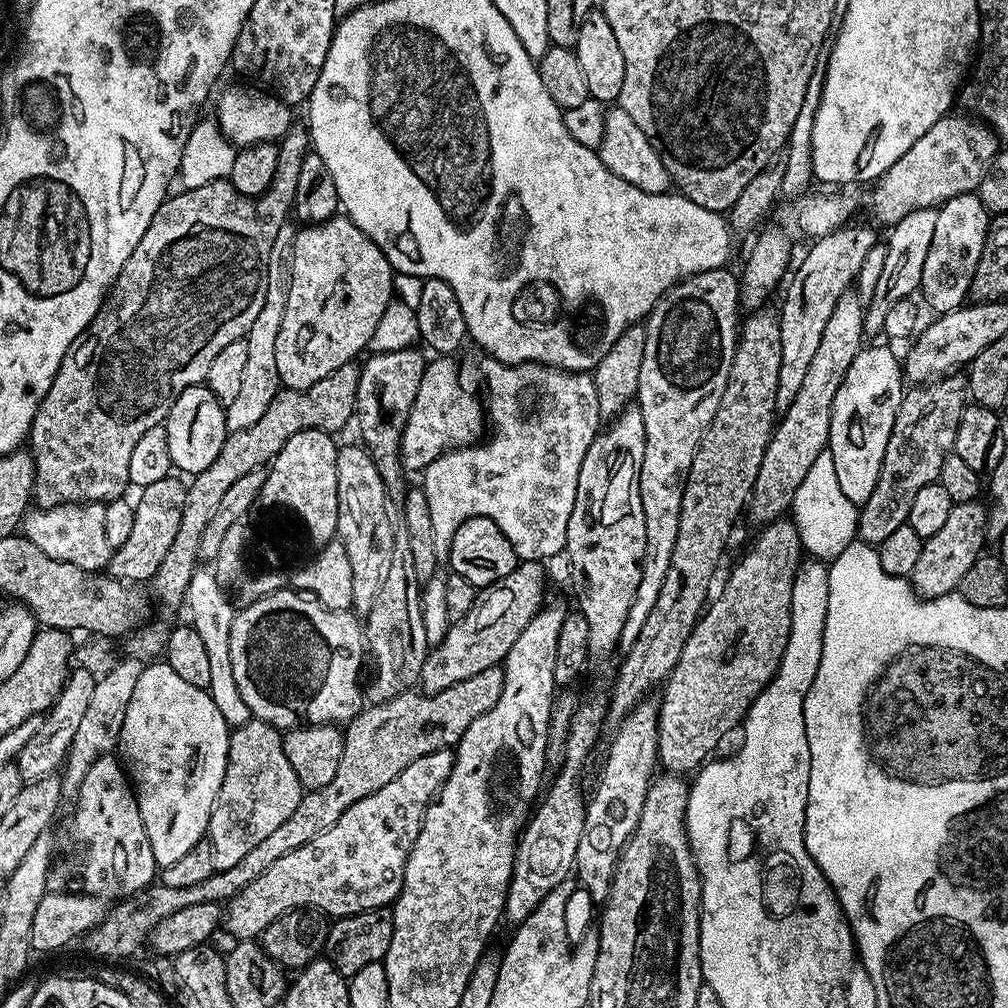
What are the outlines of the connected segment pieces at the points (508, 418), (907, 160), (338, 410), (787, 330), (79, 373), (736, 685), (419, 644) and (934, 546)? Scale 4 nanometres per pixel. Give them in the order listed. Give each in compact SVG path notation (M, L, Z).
M484 358L480 364L480 372L484 375L485 386L488 387L486 412L490 417L490 428L496 431L496 436L490 438L488 436L487 439L475 446L446 451L436 461L430 462L422 471L422 477L424 477L422 487L426 494L426 502L430 502L430 522L434 525L434 550L437 557L447 557L450 542L454 538L458 526L462 526L462 522L475 516L488 516L494 522L498 522L502 534L506 534L506 538L510 538L510 546L514 546L516 555L521 561L548 562L551 556L556 556L559 552L561 555L565 551L564 543L566 542L566 530L570 526L570 510L574 510L574 498L578 494L578 470L582 470L582 458L586 458L594 438L602 428L596 381L586 372L563 372L560 368L551 368L545 364L503 364L501 360L491 358Z
M971 115L944 116L890 170L875 181L872 192L872 212L877 225L891 226L906 214L919 208L939 209L956 195L975 193L998 151L998 137L987 124Z
M355 363L342 366L334 370L322 382L314 382L301 392L292 388L281 387L275 398L266 406L266 414L254 422L246 430L229 432L222 450L218 450L218 458L206 466L206 470L195 473L187 485L186 506L182 508L182 523L178 525L178 534L170 546L162 566L158 566L158 574L154 574L150 581L151 595L156 595L168 608L176 608L185 603L184 595L190 586L190 578L196 573L200 557L200 542L202 533L206 530L206 522L214 518L214 510L218 510L218 502L222 502L222 494L226 489L234 486L238 478L250 474L250 470L264 468L278 453L282 446L294 434L302 430L322 430L323 432L339 433L339 428L353 423L356 414L356 395L358 394L358 380L360 369Z
M855 222L842 228L835 228L830 234L811 241L812 249L795 265L788 289L784 292L784 301L778 307L780 333L782 334L782 367L778 373L778 398L776 411L783 414L794 402L798 389L810 367L815 352L826 330L826 322L838 298L849 291L862 266L862 258L870 254L870 250L878 243L877 229L863 228Z
M293 126L288 129L283 140L279 141L280 157L276 163L276 171L271 173L270 183L265 192L259 196L243 196L233 186L231 179L215 180L206 186L180 190L180 193L169 195L164 205L154 214L150 226L146 226L146 234L142 234L142 242L134 246L134 254L126 258L126 266L118 274L118 278L112 283L112 290L104 297L104 304L98 310L98 314L86 326L86 330L72 343L70 350L62 358L58 366L58 374L54 374L54 382L50 382L50 390L46 390L46 398L38 406L38 410L32 419L32 431L30 433L30 451L32 461L36 467L34 484L32 486L32 499L41 509L53 508L59 504L86 504L89 502L107 502L121 499L130 485L130 453L133 452L138 438L146 434L154 426L163 424L167 420L178 394L195 384L204 384L210 374L210 362L224 349L230 346L230 342L243 340L247 337L250 326L254 326L254 318L262 310L262 302L266 302L266 286L268 285L268 264L270 250L274 246L274 238L278 230L289 219L294 205L292 199L298 190L298 174L302 171L302 158L310 151L310 137L307 127Z
M781 518L771 520L770 523L763 525L759 529L756 541L748 548L748 553L737 562L732 568L732 573L728 576L728 581L724 584L724 589L720 592L720 597L713 599L705 607L700 621L694 626L690 638L686 638L686 646L682 646L682 658L674 666L674 670L668 675L667 680L662 685L664 693L660 696L658 707L660 717L658 718L658 764L665 773L668 774L689 774L695 773L709 759L710 754L716 748L716 743L731 730L732 727L739 725L744 717L748 715L748 707L758 698L758 694L776 677L778 666L782 662L782 654L786 650L786 642L790 638L790 590L794 590L794 578L796 571L799 570L802 563L802 549L800 546L800 535L796 529L795 523L791 519Z
M397 531L390 570L386 570L386 582L382 582L382 590L378 590L374 602L367 608L368 624L366 620L363 625L371 663L372 660L376 663L376 673L362 692L369 705L385 704L398 694L417 687L424 660L430 651L426 642L426 626L422 626L421 591L422 581L414 570L414 554L410 554L410 538L407 532Z
M979 499L965 504L953 504L950 518L933 536L925 539L922 554L914 566L910 583L916 595L925 600L933 600L957 591L966 575L966 570L974 566L974 562L985 551L986 533L988 530L988 509Z

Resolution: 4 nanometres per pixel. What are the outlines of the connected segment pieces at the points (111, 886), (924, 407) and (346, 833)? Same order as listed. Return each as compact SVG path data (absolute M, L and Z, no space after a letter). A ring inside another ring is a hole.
M115 755L100 756L86 770L74 803L76 809L60 832L60 844L58 840L55 883L57 880L57 885L67 885L73 893L97 898L127 898L143 892L157 879L158 865L154 850L150 850L150 838L146 838L146 826L142 826L136 793Z
M949 374L905 391L904 401L894 418L894 430L890 430L890 442L886 442L886 454L882 458L882 470L874 494L870 494L870 498L858 508L858 536L868 543L865 545L878 546L886 542L889 534L894 534L898 526L908 522L910 506L918 490L939 481L942 462L946 462L954 449L958 422L965 407L966 380L960 374Z
M446 748L426 754L394 782L386 782L382 790L354 802L346 814L330 830L318 834L306 846L290 850L286 858L278 858L266 874L254 878L226 904L226 928L236 940L263 937L266 926L292 908L318 908L332 918L353 916L372 908L387 909L404 885L408 851L424 824L424 812L433 803L452 769L453 753Z

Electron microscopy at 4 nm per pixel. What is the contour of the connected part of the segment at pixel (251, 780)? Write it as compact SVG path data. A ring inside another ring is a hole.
M255 718L245 719L239 726L233 727L228 738L226 774L222 778L222 786L218 790L218 798L212 807L210 822L208 823L208 831L206 833L206 838L214 850L214 866L216 867L216 871L225 872L230 866L237 864L244 855L250 854L250 850L254 850L254 846L258 846L258 842L264 841L274 830L278 830L278 826L282 826L282 822L286 822L286 818L290 818L290 814L294 814L294 810L298 807L301 795L302 789L298 782L298 774L294 774L294 768L290 766L290 762L284 753L284 737L281 729L276 728L273 724L266 723L264 720L257 720Z

